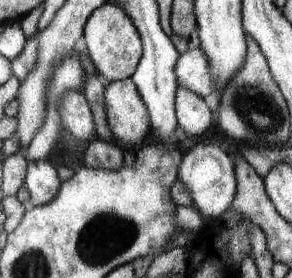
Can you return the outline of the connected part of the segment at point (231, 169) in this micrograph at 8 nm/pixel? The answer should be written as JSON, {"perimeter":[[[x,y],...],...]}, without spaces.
{"perimeter":[[[197,144],[182,155],[178,168],[178,178],[195,203],[197,210],[209,220],[219,220],[231,204],[236,194],[235,167],[230,157],[217,145]]]}

